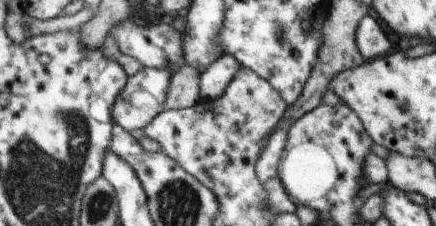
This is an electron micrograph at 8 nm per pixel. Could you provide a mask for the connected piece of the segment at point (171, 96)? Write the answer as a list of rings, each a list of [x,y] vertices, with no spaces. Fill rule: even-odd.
[[[183,63],[170,77],[168,90],[163,107],[165,110],[178,110],[191,107],[200,97],[200,73]]]

